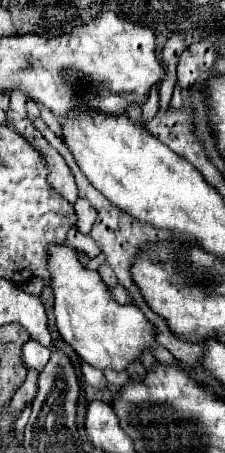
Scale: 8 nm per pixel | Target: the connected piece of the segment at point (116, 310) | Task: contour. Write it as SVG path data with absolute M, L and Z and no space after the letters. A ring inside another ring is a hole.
M53 246L49 250L51 286L55 292L55 318L61 338L91 366L105 370L125 370L127 364L139 358L143 348L157 344L157 334L137 306L117 304L99 272L87 272L79 260L77 250L69 246Z

